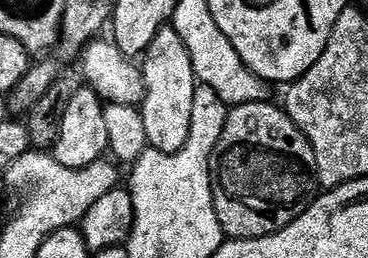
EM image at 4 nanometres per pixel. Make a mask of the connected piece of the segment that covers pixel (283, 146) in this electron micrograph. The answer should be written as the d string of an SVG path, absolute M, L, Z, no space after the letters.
M254 101L233 106L211 156L211 193L227 238L247 241L278 233L319 196L316 155L285 108L275 105Z

